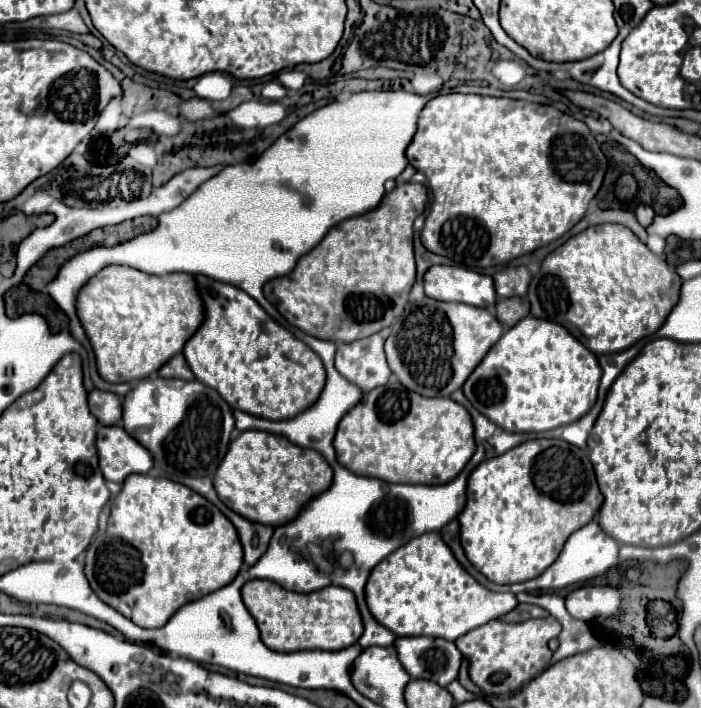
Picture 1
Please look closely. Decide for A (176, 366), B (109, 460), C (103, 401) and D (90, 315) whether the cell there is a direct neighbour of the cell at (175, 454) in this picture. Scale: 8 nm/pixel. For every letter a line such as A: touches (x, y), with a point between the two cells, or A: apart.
A: touches (175, 378)
B: touches (138, 442)
C: touches (121, 410)
D: touches (144, 378)

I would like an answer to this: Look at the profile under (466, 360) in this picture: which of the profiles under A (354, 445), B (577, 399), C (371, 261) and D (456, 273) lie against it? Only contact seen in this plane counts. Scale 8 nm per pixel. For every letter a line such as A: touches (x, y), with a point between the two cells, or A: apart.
A: touches (418, 392)
B: touches (482, 359)
C: touches (399, 316)
D: touches (461, 302)

